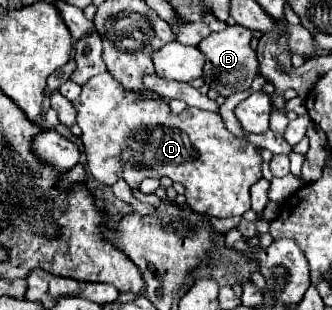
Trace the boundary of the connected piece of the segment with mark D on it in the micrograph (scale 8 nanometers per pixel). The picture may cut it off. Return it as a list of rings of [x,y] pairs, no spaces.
[[[108,72],[82,86],[74,108],[82,128],[88,172],[98,182],[114,184],[124,178],[130,188],[136,188],[144,178],[168,176],[186,186],[186,202],[196,212],[228,218],[250,210],[250,186],[262,178],[260,148],[228,132],[220,114],[200,108],[172,114],[166,100],[156,96],[144,100],[144,96],[124,92]]]

